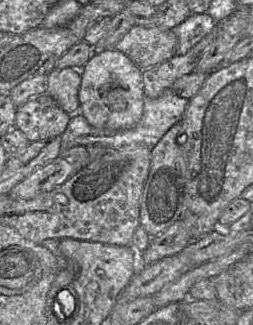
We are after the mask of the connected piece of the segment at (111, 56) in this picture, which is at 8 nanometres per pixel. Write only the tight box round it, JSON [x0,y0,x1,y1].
[79,48,145,130]

